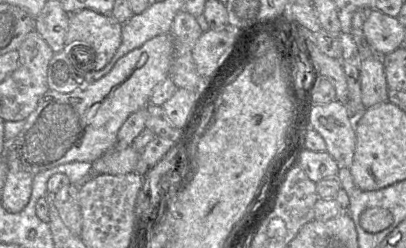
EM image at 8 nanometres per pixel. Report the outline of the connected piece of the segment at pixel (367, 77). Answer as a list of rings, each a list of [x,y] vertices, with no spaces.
[[[372,56],[361,61],[360,82],[361,100],[365,109],[388,101],[382,56]]]

